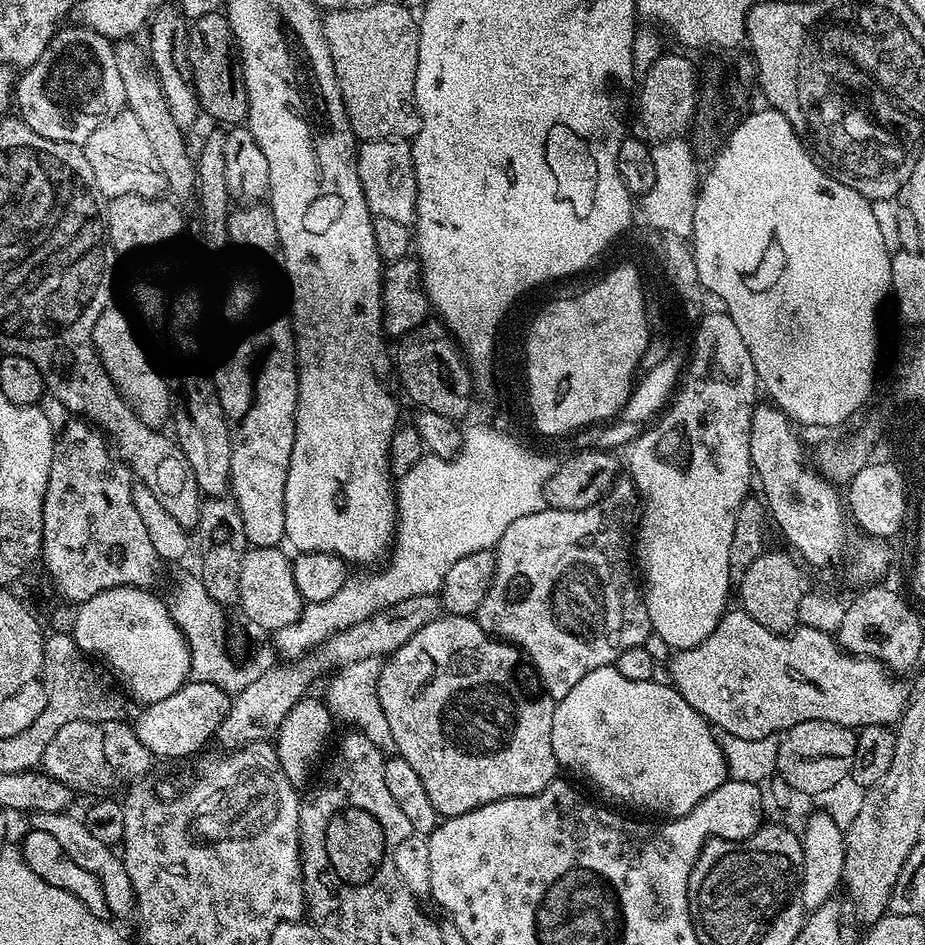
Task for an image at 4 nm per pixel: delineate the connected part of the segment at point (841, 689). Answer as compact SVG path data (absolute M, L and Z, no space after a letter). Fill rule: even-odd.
M743 610L725 611L716 629L703 642L693 648L679 649L666 666L672 675L671 687L699 716L721 733L740 739L777 735L807 720L828 720L853 730L871 724L890 726L899 721L906 707L903 686L891 680L889 669L880 661L850 656L829 633L813 628L800 626L791 634L771 632Z

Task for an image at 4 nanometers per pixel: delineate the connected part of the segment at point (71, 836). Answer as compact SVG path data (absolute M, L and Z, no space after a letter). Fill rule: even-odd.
M71 811L62 812L36 812L33 815L31 827L38 832L50 834L57 842L64 847L64 852L78 866L96 876L102 886L102 892L108 902L108 911L114 917L132 916L136 911L136 895L130 882L130 874L126 874L126 866L123 859L113 849L98 841L91 834L87 823L76 816L71 816ZM116 853L116 856L115 854Z

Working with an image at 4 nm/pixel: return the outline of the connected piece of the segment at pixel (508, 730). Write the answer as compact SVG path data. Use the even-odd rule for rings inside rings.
M444 614L441 620L432 620L429 624L422 625L404 645L401 643L383 661L376 689L382 702L382 710L386 714L386 722L390 722L392 743L398 756L412 764L426 788L430 802L441 817L461 816L496 800L505 800L507 796L537 796L545 786L557 779L558 761L552 749L551 735L535 736L528 732L525 736L520 736L520 720L524 720L526 716L520 709L520 704L529 700L530 696L528 692L516 688L518 670L508 668L508 662L512 662L513 656L508 654L509 651L502 650L502 646L498 650L496 638L482 631L472 616ZM460 688L472 688L476 696L472 696L472 692L460 692ZM456 692L460 692L460 700L468 700L467 712L472 712L472 708L476 708L476 712L484 712L484 704L488 703L492 703L488 712L500 712L499 718L494 718L496 728L492 728L488 736L484 736L484 732L476 732L476 728L464 728L460 720L444 716L444 708L452 704L452 696L456 696ZM444 724L448 724L448 732L452 732L455 743L460 741L460 736L464 736L464 740L481 740L483 744L501 740L502 751L492 752L492 756L488 756L488 752L477 750L472 760L468 760L468 756L462 755L462 746L444 744Z

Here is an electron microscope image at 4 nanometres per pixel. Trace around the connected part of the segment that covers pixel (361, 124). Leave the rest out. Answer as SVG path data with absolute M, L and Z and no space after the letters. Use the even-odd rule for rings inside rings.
M377 2L374 6L365 8L337 8L323 17L322 27L324 40L328 43L328 52L332 55L332 65L336 71L336 81L340 87L340 97L344 100L344 114L352 127L353 137L361 141L366 140L391 140L393 138L415 138L420 132L420 110L416 107L416 67L418 66L418 50L420 49L420 29L417 17L412 17L408 8L400 4L384 4Z

